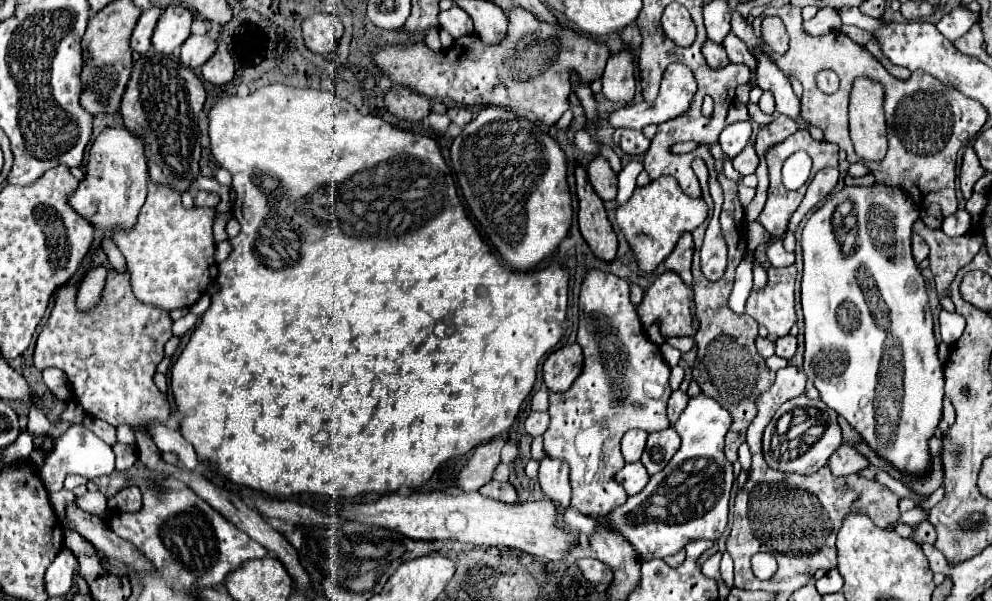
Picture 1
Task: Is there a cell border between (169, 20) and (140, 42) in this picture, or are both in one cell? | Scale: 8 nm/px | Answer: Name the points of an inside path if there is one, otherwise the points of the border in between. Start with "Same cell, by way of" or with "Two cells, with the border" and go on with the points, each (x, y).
Two cells, with the border (152, 50), (151, 38), (153, 37), (153, 32), (155, 26), (157, 25), (157, 20), (159, 19), (159, 16), (161, 16), (162, 11)

